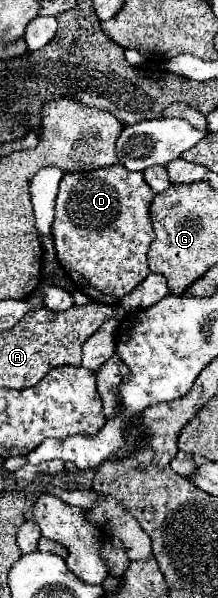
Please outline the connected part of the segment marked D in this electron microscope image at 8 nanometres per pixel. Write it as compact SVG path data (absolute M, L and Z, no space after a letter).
M106 166L88 174L64 174L56 198L56 218L52 222L52 236L60 266L74 282L76 290L100 304L118 304L122 296L132 292L148 274L148 246L154 238L150 226L148 206L154 192L144 182L142 172L130 172L124 166Z

